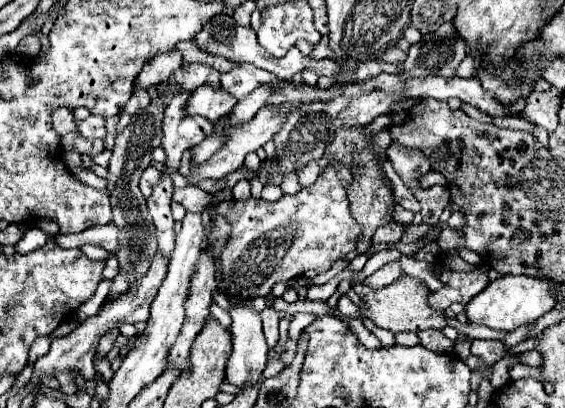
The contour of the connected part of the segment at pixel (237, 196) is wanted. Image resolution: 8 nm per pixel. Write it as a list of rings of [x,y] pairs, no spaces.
[[[240,180],[232,188],[232,196],[234,196],[234,200],[248,200],[250,198],[250,184],[248,184],[248,180]]]

